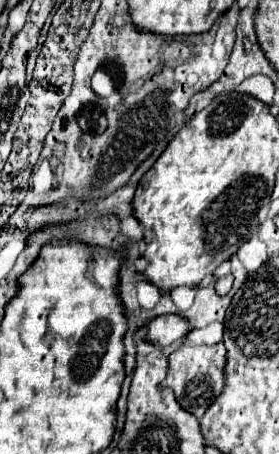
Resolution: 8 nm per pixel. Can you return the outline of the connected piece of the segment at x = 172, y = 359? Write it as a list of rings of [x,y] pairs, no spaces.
[[[223,342],[213,346],[187,346],[181,344],[175,352],[169,354],[169,372],[161,386],[167,386],[175,392],[177,402],[191,412],[193,416],[201,418],[205,410],[219,398],[225,386],[225,364],[227,364],[227,350]]]

